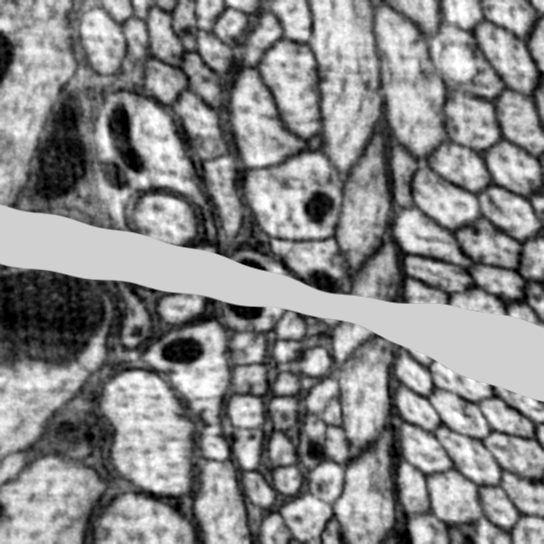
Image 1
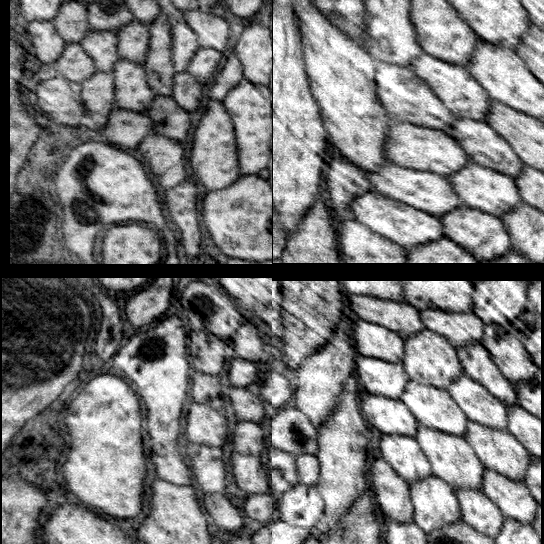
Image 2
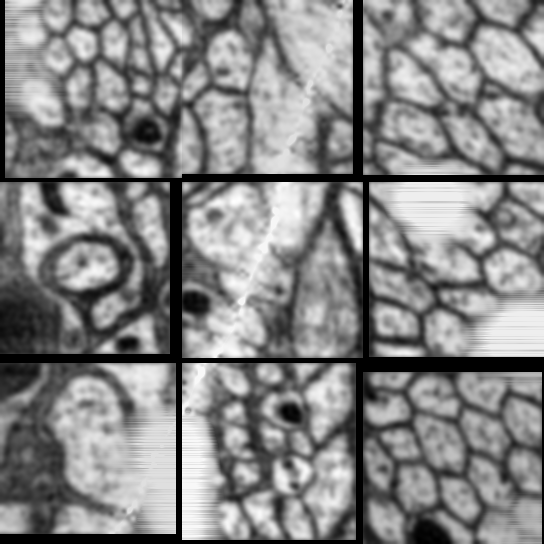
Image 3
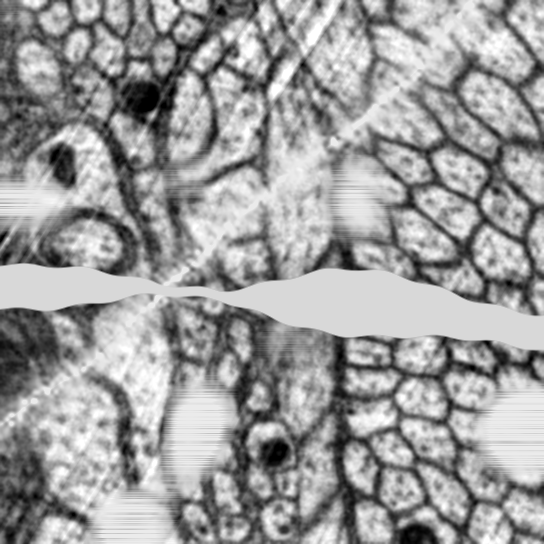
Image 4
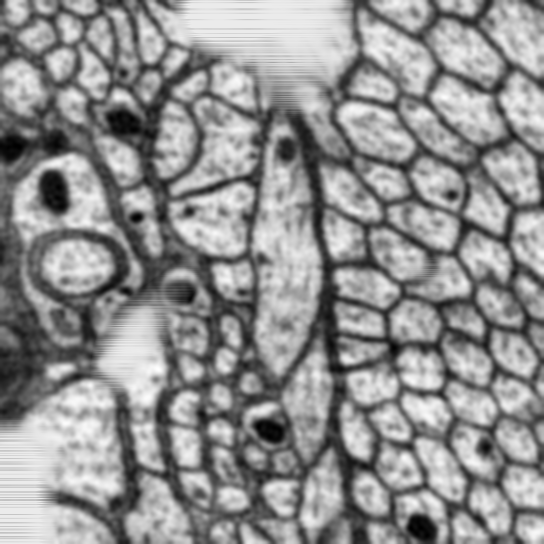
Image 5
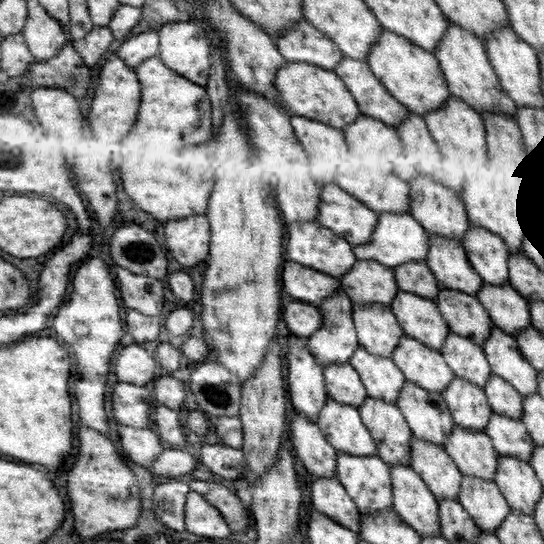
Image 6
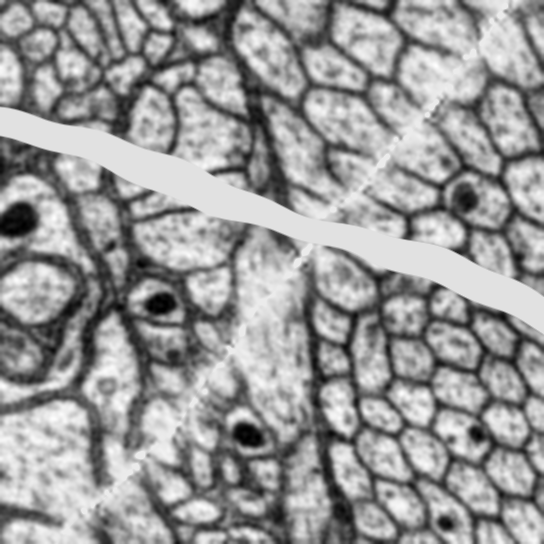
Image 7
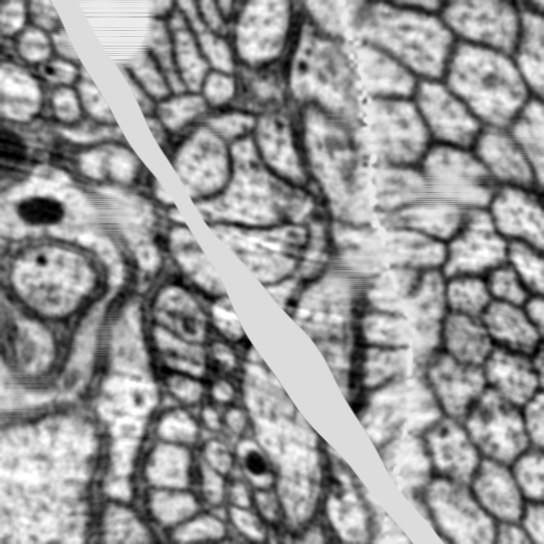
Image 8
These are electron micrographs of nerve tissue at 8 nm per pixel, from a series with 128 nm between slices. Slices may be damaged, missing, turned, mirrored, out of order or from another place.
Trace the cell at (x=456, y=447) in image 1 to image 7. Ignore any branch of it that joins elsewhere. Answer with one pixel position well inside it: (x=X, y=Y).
(x=417, y=401)

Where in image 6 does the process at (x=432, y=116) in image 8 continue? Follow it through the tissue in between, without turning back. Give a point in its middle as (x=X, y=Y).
(x=375, y=100)

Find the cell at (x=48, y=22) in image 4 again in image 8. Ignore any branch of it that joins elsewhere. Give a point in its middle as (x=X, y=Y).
(x=34, y=44)

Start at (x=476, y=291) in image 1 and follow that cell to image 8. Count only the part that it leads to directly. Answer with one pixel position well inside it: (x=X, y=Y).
(x=470, y=295)

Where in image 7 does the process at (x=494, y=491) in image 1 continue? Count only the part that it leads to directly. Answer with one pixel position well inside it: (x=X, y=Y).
(x=430, y=458)

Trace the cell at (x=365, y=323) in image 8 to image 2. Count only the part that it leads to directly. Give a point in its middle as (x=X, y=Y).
(x=372, y=342)

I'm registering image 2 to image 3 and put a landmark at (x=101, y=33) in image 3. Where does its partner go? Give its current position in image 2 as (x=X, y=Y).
(x=109, y=34)

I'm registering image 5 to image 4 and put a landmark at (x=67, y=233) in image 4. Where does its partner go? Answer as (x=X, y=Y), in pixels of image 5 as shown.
(x=70, y=257)

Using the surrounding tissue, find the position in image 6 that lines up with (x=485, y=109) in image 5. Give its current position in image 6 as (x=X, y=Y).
(x=440, y=82)

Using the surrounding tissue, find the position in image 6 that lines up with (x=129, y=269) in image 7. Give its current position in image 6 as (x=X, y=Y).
(x=103, y=211)

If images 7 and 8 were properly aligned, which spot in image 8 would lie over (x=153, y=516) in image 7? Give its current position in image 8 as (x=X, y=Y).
(x=164, y=542)

